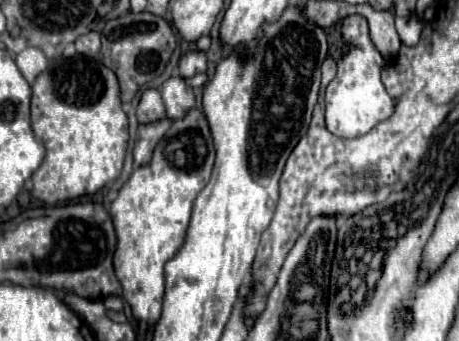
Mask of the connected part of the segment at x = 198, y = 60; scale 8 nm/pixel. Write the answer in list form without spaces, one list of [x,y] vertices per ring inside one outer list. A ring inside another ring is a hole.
[[[191,51],[191,53],[183,55],[179,61],[179,75],[183,79],[189,79],[197,73],[203,73],[205,69],[207,69],[207,57],[201,51]]]

